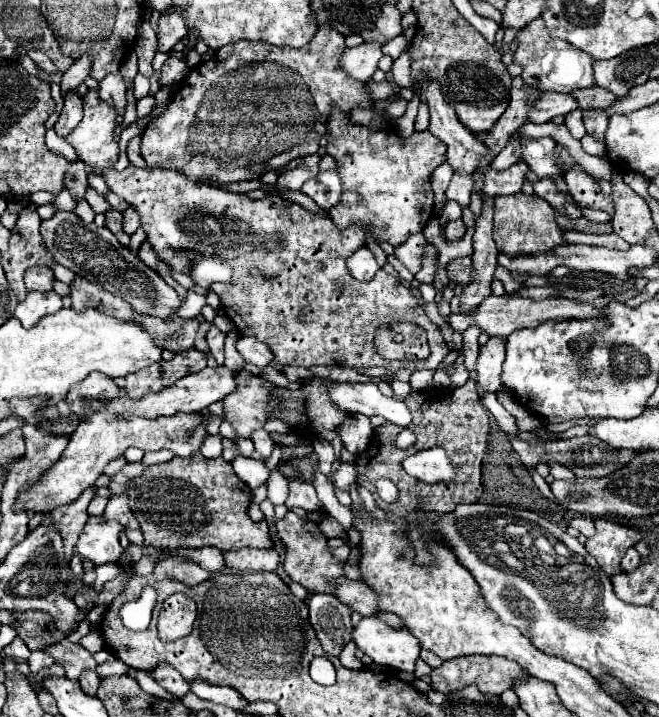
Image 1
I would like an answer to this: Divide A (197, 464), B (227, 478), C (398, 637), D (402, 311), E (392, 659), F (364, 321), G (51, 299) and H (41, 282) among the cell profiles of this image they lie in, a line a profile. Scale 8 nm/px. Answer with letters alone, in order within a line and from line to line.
A B
C E
D F
G
H

